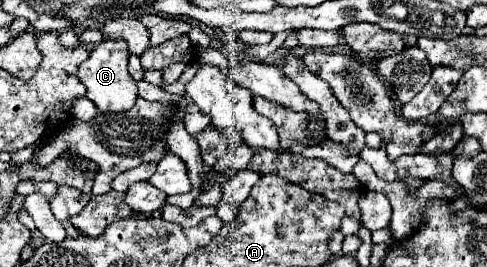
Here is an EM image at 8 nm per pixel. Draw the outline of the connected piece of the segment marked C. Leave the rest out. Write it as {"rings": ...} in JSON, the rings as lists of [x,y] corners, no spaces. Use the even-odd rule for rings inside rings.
{"rings":[[[103,40],[97,48],[89,54],[89,58],[79,66],[79,78],[87,88],[87,98],[93,100],[97,112],[125,112],[133,108],[137,100],[137,82],[127,72],[127,58],[129,50],[125,40]]]}

